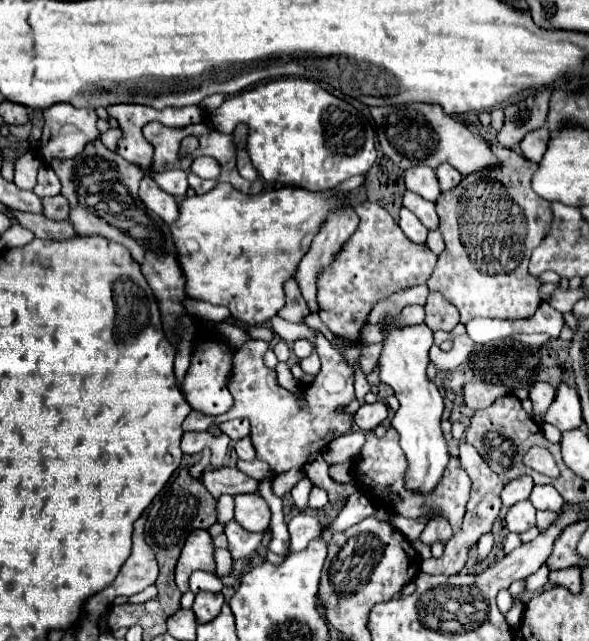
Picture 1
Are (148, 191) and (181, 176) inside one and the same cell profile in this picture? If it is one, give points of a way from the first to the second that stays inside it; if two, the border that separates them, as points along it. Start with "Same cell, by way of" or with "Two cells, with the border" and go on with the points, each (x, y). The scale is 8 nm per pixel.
Two cells, with the border (150, 173), (154, 182), (163, 191), (176, 197), (176, 200), (179, 201)

